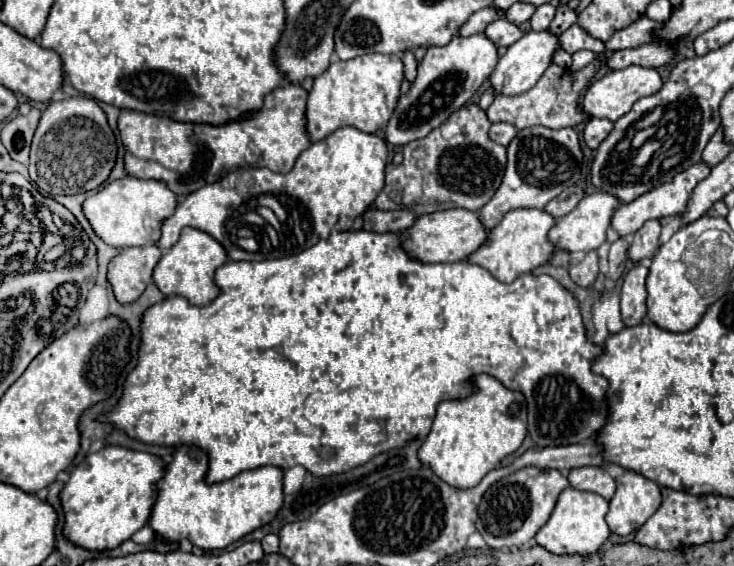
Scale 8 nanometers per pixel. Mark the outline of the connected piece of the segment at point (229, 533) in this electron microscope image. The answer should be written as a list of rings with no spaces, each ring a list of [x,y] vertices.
[[[180,446],[174,460],[166,468],[166,476],[158,484],[158,498],[152,508],[148,524],[156,534],[168,542],[180,542],[188,538],[202,550],[222,550],[242,536],[274,520],[278,508],[284,502],[282,474],[278,466],[260,466],[240,472],[238,476],[208,484],[208,454],[196,446]]]

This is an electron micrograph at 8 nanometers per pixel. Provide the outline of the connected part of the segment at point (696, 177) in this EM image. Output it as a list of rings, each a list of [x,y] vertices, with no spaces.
[[[698,162],[696,166],[684,170],[684,174],[676,174],[676,178],[672,182],[666,182],[664,186],[658,186],[656,190],[650,190],[648,194],[642,194],[640,198],[628,202],[628,204],[622,204],[614,216],[612,216],[612,228],[620,234],[620,236],[628,236],[632,232],[636,232],[638,228],[642,228],[642,224],[646,220],[660,220],[664,216],[674,216],[674,214],[682,214],[686,208],[688,208],[688,200],[692,196],[692,190],[696,188],[696,184],[700,180],[704,180],[708,174],[710,174],[710,166],[706,162]]]

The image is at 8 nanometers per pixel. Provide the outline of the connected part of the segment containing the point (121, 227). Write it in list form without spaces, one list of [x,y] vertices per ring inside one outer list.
[[[126,176],[114,180],[96,194],[84,200],[84,214],[96,234],[114,248],[126,246],[148,246],[160,238],[160,222],[176,212],[178,198],[160,180],[142,180],[136,176]]]

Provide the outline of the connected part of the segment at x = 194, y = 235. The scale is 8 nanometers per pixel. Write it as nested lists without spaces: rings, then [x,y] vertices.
[[[184,228],[180,240],[160,258],[156,270],[154,270],[154,284],[160,288],[166,296],[184,296],[194,306],[206,306],[210,304],[220,288],[214,282],[214,272],[228,260],[226,250],[212,238],[210,234],[204,234],[196,228]]]

